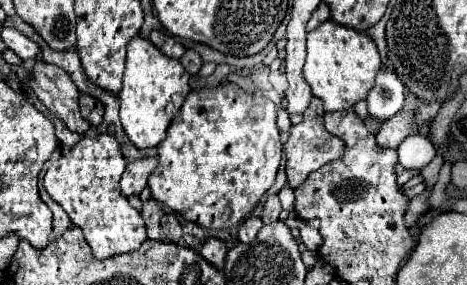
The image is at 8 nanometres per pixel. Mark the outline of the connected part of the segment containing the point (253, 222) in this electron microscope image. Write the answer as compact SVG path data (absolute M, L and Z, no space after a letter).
M249 217L239 225L239 241L251 243L257 237L257 231L263 227L263 221L259 217Z

